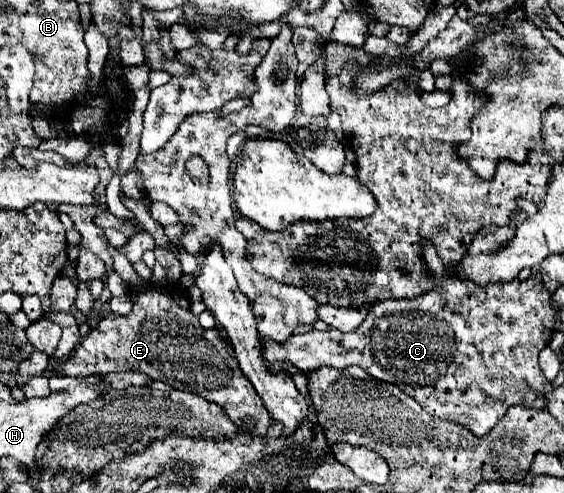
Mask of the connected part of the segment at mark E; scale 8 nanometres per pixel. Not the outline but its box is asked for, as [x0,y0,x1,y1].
[59,282,273,436]

